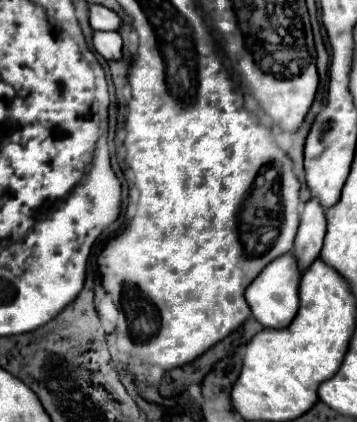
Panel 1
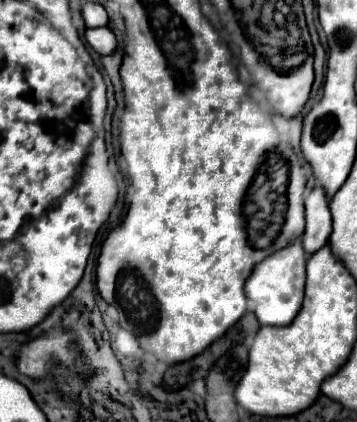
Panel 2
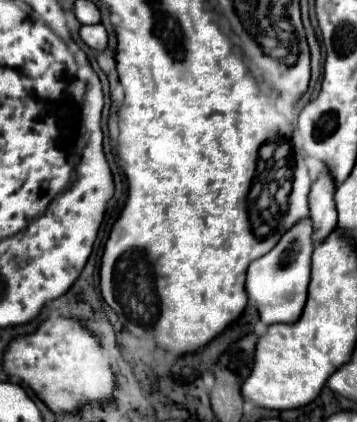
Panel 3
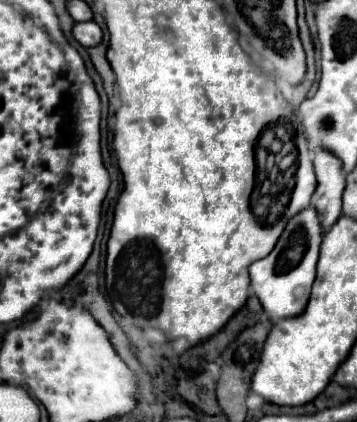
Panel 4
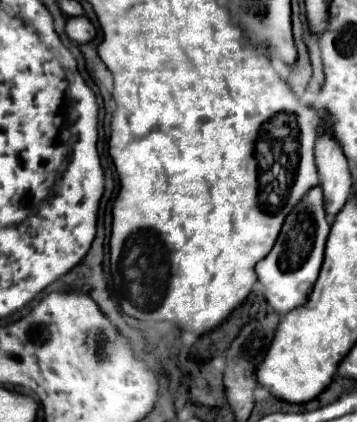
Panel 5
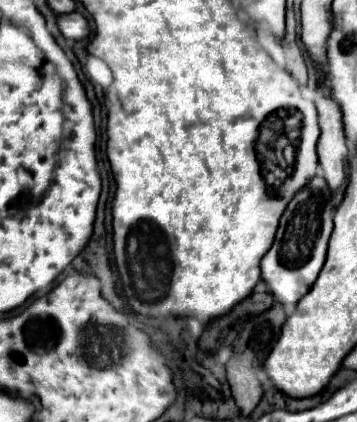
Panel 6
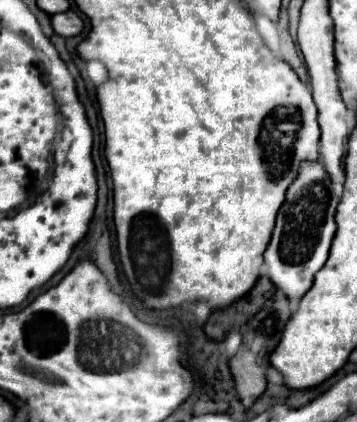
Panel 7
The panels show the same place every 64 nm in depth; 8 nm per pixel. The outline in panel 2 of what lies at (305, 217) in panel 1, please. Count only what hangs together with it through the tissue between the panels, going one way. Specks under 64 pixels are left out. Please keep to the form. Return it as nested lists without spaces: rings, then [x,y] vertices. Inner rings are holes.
[[[314,186],[306,198],[306,230],[304,230],[304,250],[314,254],[332,234],[332,212],[328,208],[328,196],[322,186]]]

